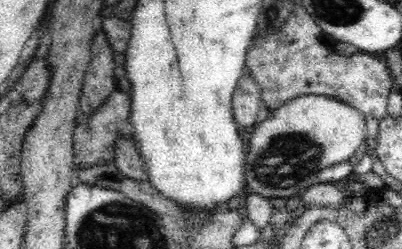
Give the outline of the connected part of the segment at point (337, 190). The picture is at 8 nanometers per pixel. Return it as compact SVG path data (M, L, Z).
M348 177L346 181L340 183L318 183L308 187L302 193L302 205L304 209L314 209L314 207L338 207L344 199L348 199L348 191L342 189L348 183L352 183L354 177Z

